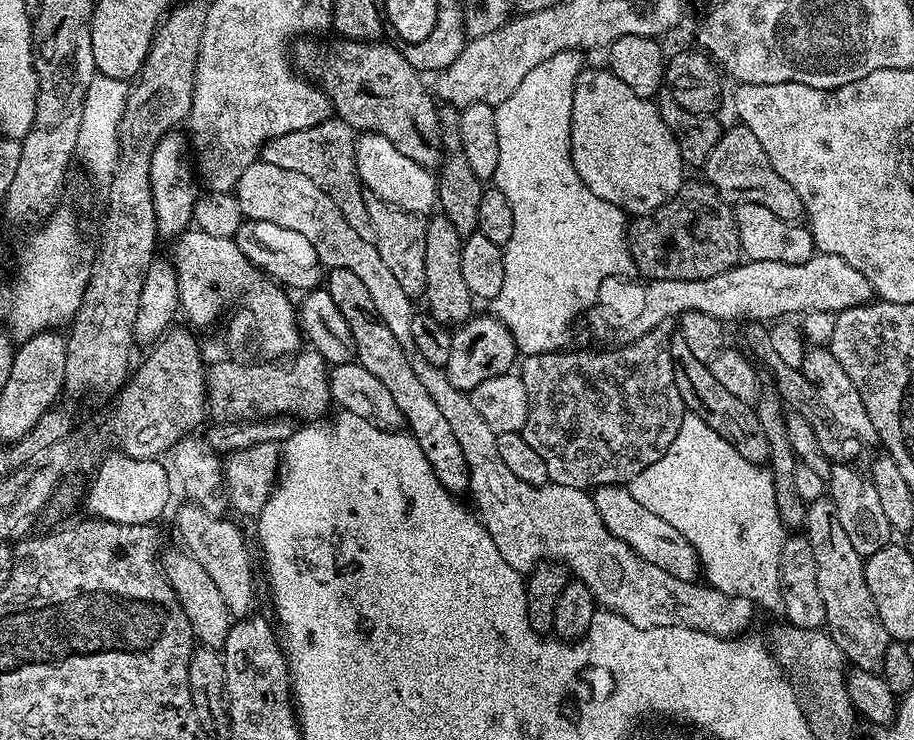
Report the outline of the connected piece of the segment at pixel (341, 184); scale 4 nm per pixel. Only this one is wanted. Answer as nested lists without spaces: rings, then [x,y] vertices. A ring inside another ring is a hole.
[[[330,118],[313,128],[294,130],[290,134],[282,134],[278,138],[266,142],[264,149],[260,152],[260,159],[265,160],[270,166],[282,166],[282,170],[294,170],[294,174],[306,174],[306,178],[310,178],[310,182],[314,182],[314,186],[322,189],[336,203],[338,210],[342,210],[346,222],[350,222],[350,226],[354,226],[358,238],[375,241],[374,226],[370,226],[370,214],[366,210],[364,201],[366,192],[360,183],[360,176],[356,172],[357,135],[356,129],[351,128],[344,120]]]

